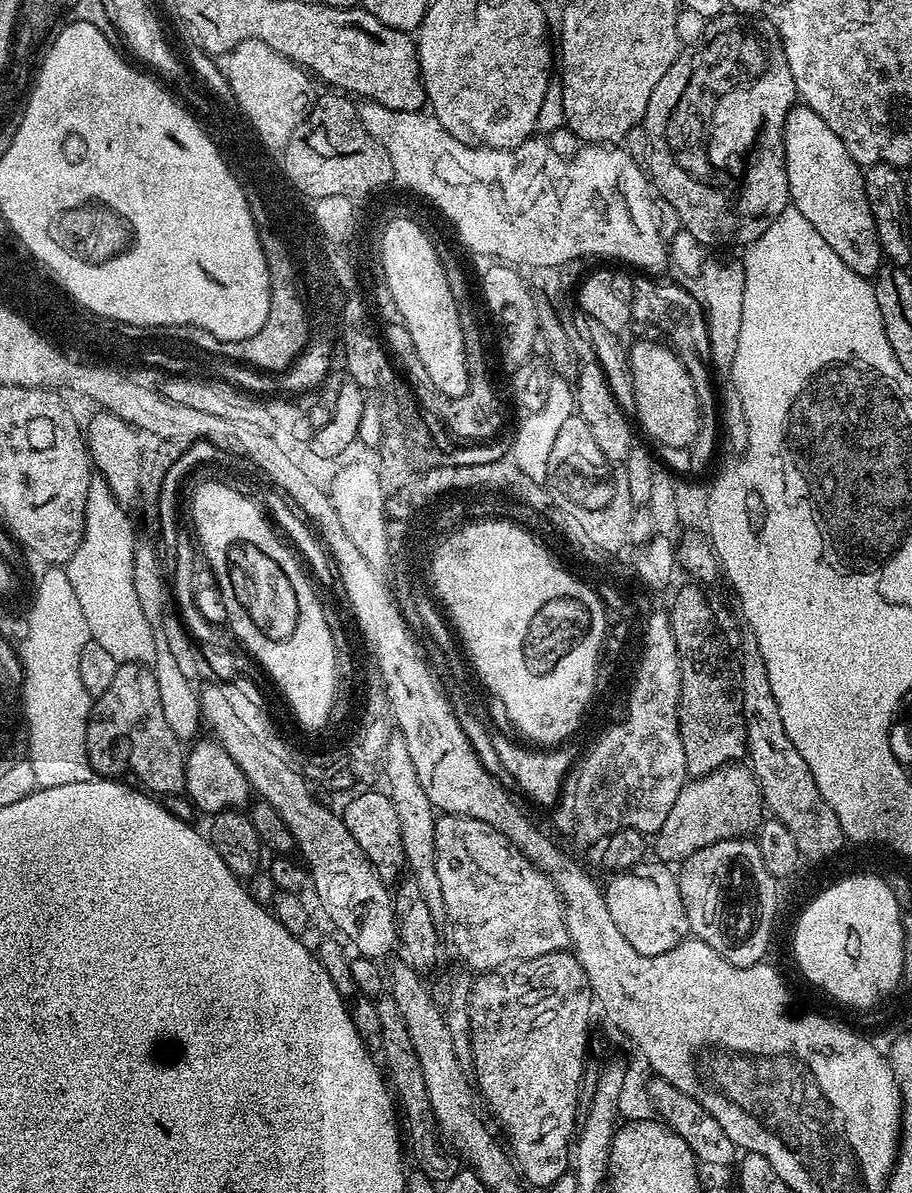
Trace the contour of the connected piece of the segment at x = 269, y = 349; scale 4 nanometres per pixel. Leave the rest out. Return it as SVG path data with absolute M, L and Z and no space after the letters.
M261 236L260 245L270 274L270 314L266 314L266 322L262 322L262 330L258 330L258 334L242 340L240 356L264 367L279 367L296 356L296 348L304 344L304 316L300 316L300 304L296 304L292 268L288 268L288 256L284 256L284 248L280 248L272 236Z

